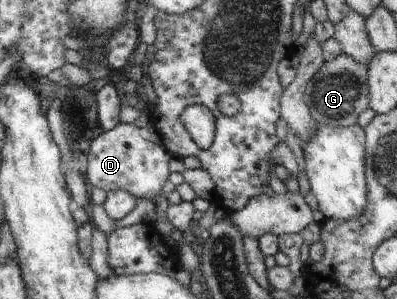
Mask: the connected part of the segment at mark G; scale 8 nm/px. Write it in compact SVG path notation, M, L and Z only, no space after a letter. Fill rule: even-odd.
M342 53L338 58L326 61L320 72L308 82L305 99L312 116L321 124L334 127L351 127L358 124L360 116L371 108L371 89L368 84L368 65L354 60L352 56Z

